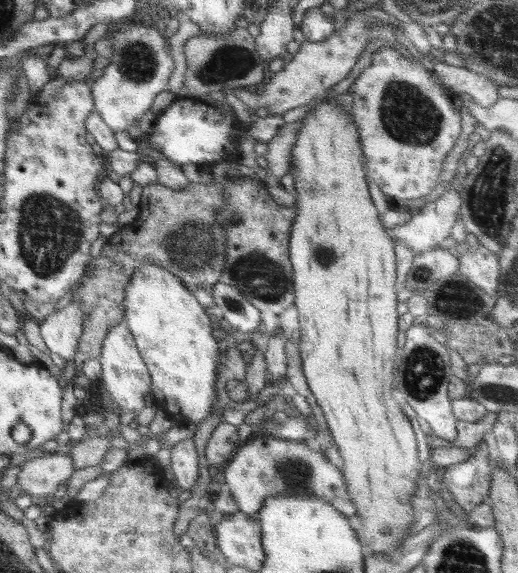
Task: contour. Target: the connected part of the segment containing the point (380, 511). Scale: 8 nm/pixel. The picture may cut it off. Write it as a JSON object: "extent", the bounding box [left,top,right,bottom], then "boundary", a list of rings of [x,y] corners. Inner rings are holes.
{"extent":[289,98,419,555],"boundary":[[[336,98],[324,99],[307,114],[301,121],[303,127],[297,136],[297,145],[291,152],[291,174],[293,185],[295,185],[294,194],[297,195],[297,205],[299,205],[298,216],[293,218],[293,225],[289,234],[289,260],[293,271],[294,286],[294,305],[298,308],[300,342],[297,344],[298,352],[302,360],[303,372],[307,384],[316,398],[324,416],[327,420],[329,429],[333,436],[333,441],[337,444],[338,454],[341,462],[341,476],[347,488],[347,494],[351,496],[353,504],[357,506],[357,516],[361,518],[361,526],[357,528],[356,536],[361,545],[369,546],[373,555],[393,555],[397,553],[404,544],[405,540],[411,534],[411,528],[419,517],[419,513],[414,509],[411,498],[417,492],[417,480],[419,480],[419,452],[417,452],[417,440],[415,431],[411,425],[410,417],[406,415],[405,408],[402,408],[395,399],[391,390],[395,387],[396,367],[400,363],[399,351],[397,348],[397,322],[399,314],[397,313],[397,280],[396,280],[396,258],[394,253],[394,240],[381,224],[379,212],[372,202],[369,187],[367,187],[366,169],[362,166],[361,155],[363,147],[360,144],[358,129],[356,124],[350,118],[351,114],[346,113],[337,106]]]}

